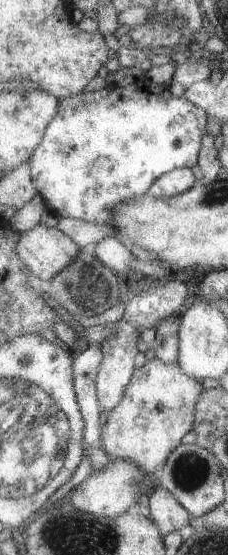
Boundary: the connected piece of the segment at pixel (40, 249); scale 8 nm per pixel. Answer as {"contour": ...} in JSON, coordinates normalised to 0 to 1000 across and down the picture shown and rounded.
{"contour":[[[167,404],[149,413],[92,420],[75,449],[132,492],[171,499],[184,510],[202,514],[333,467],[360,447],[250,409],[224,411],[202,409],[197,404]]]}

